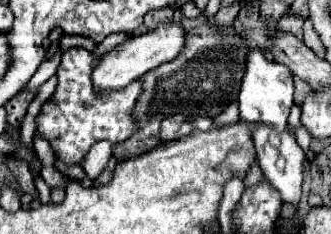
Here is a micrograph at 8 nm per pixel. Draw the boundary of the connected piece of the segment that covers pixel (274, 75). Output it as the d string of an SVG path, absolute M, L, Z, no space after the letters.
M253 48L247 56L247 74L239 92L239 118L253 124L253 144L259 158L259 166L265 178L281 192L283 202L299 204L303 182L303 160L307 152L297 144L295 134L289 130L287 116L293 106L293 74L285 64L265 60L259 48Z

